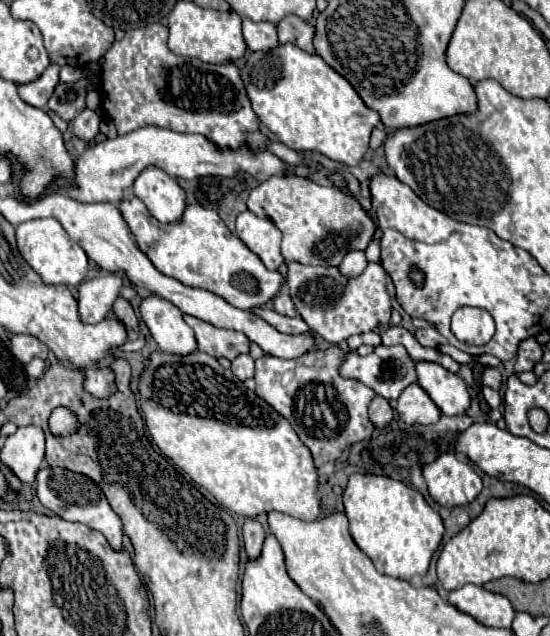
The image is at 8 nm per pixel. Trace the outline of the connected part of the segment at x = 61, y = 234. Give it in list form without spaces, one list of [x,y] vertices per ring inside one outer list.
[[[33,219],[21,223],[17,227],[17,247],[23,259],[45,285],[79,285],[89,271],[87,255],[79,245],[75,245],[75,241],[67,237],[65,229],[55,219]]]

